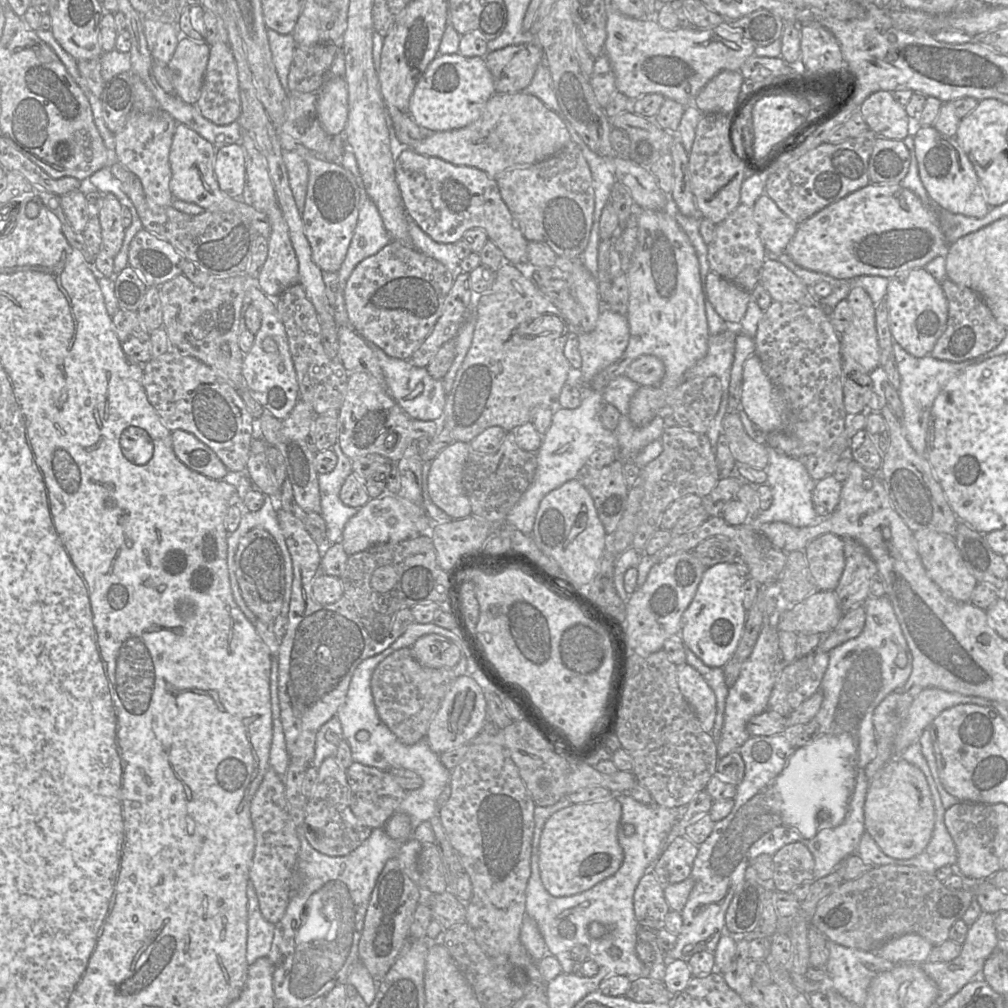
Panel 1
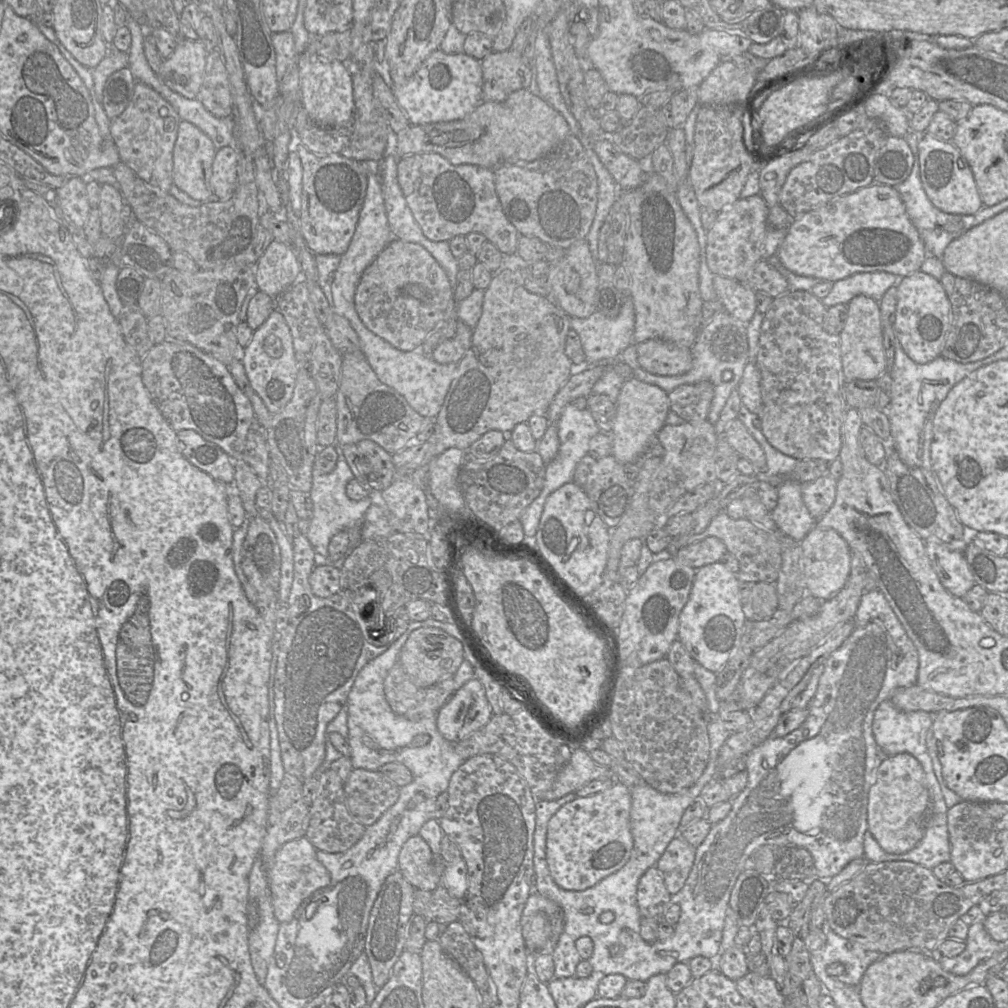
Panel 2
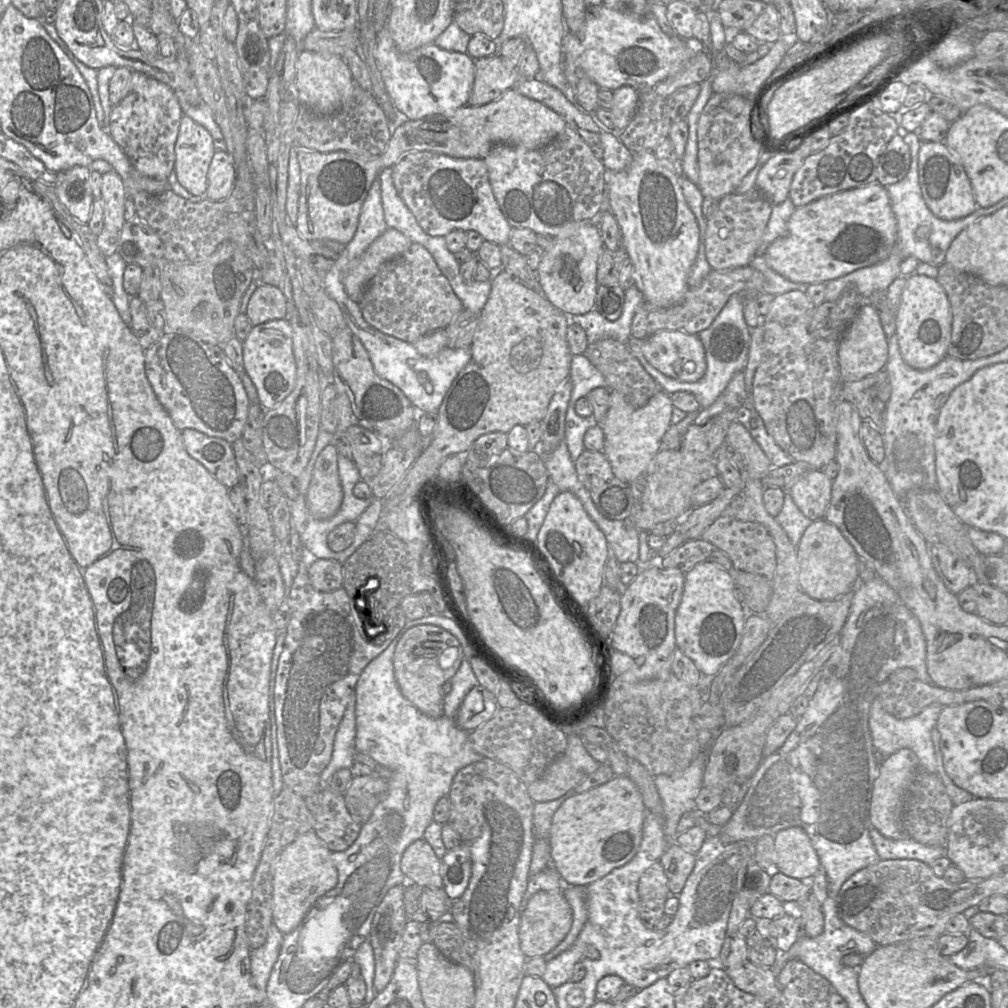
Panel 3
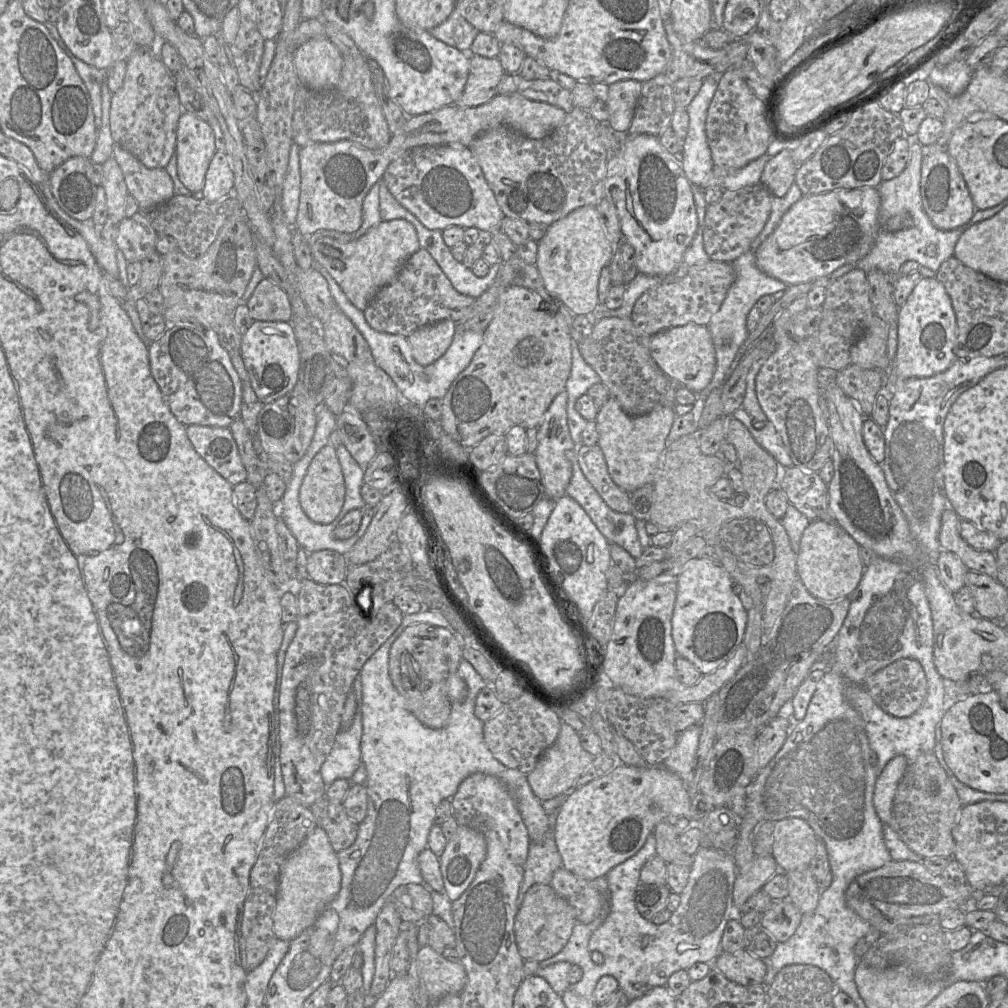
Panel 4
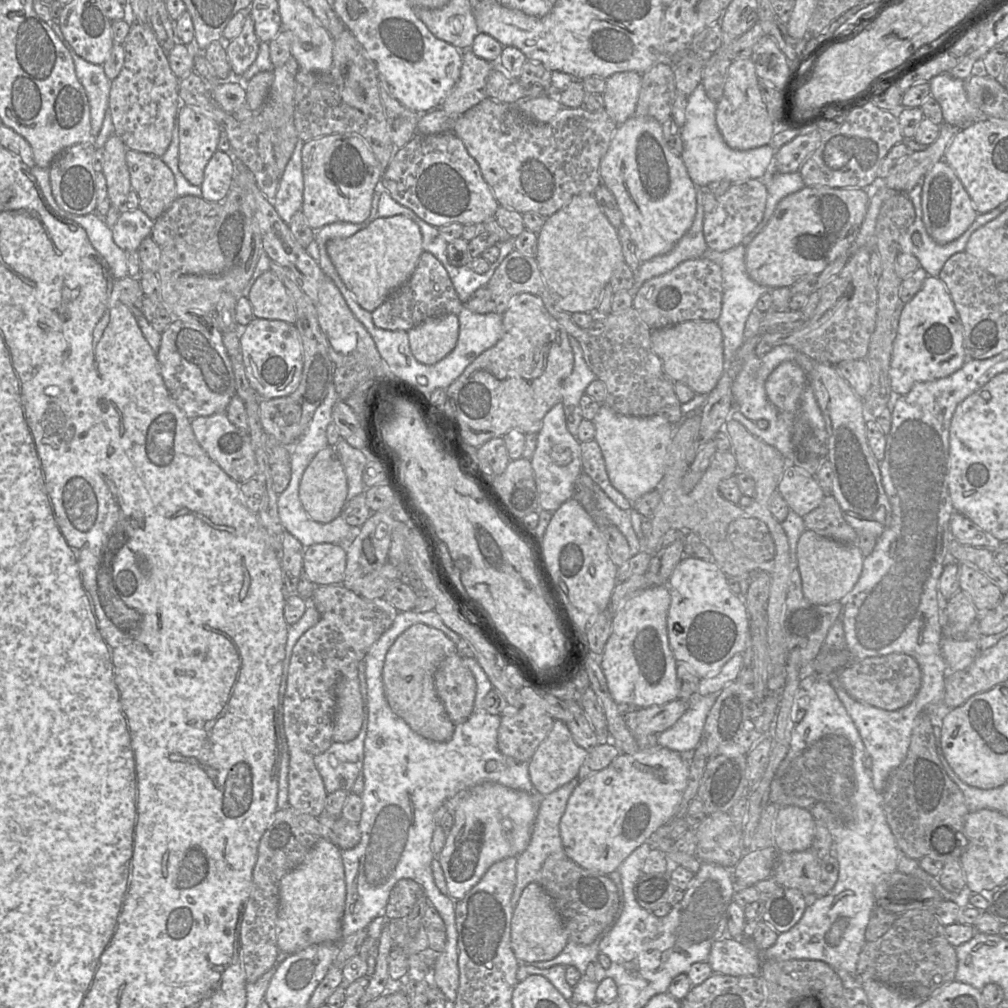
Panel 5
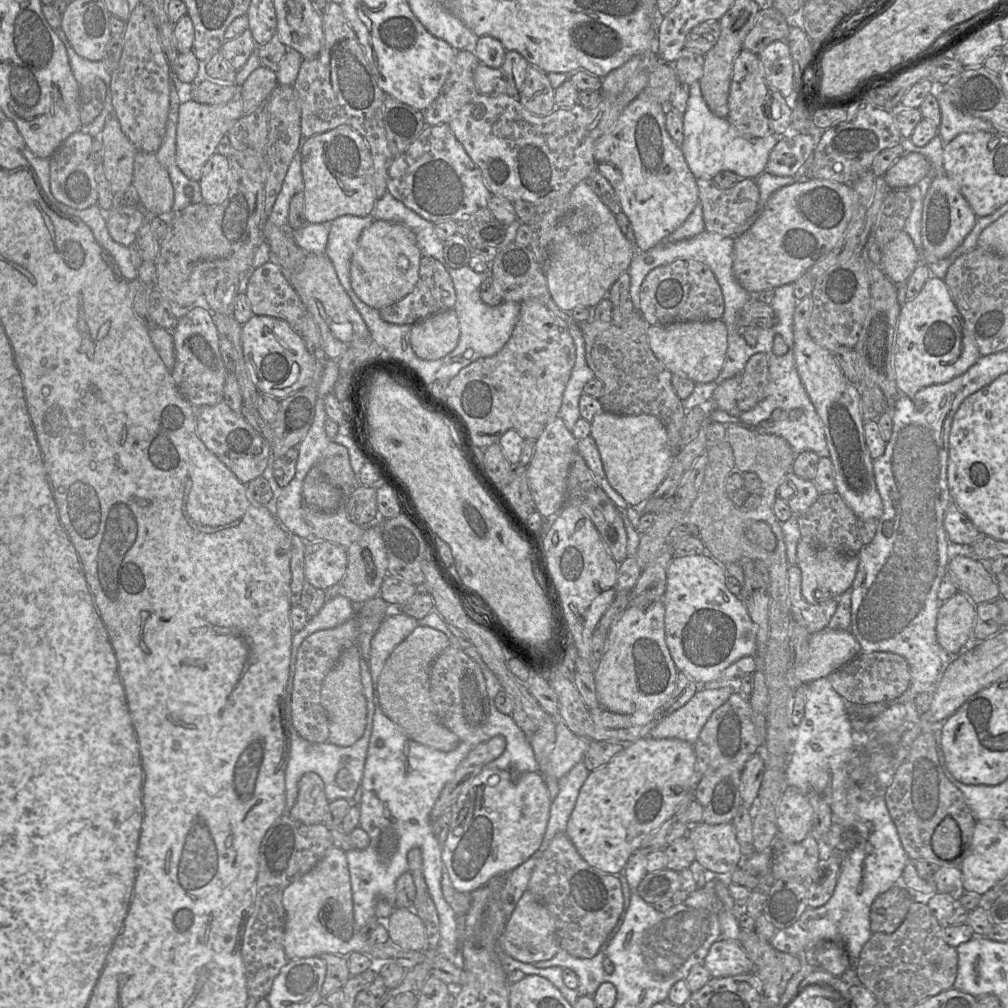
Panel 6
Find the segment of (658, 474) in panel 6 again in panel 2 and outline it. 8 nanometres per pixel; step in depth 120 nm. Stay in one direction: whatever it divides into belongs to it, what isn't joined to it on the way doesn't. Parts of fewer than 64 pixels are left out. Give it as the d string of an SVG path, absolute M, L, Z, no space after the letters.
M634 377L626 379L615 403L615 415L609 433L612 440L612 455L624 465L640 460L657 441L657 434L665 425L669 411L668 393L663 389Z

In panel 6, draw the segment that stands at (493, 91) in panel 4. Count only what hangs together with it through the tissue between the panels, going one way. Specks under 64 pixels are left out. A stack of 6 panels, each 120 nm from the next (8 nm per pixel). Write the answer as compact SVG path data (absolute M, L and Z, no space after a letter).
M471 50L456 52L453 65L439 95L423 111L426 125L448 124L477 94L474 71L480 64Z

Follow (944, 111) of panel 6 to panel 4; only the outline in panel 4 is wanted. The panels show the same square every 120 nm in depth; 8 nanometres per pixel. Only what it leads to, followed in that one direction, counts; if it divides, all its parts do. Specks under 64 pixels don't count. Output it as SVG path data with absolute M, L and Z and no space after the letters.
M966 60L951 62L947 65L936 65L928 76L928 82L942 87L950 95L960 95L968 86L972 70Z

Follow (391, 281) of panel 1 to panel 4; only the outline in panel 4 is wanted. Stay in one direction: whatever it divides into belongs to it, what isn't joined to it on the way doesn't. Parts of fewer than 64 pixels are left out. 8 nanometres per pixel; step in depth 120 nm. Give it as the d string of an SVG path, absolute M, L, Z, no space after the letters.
M420 248L405 262L392 282L380 288L372 298L364 316L379 332L408 337L416 329L438 321L468 319L475 298L459 293L430 253Z

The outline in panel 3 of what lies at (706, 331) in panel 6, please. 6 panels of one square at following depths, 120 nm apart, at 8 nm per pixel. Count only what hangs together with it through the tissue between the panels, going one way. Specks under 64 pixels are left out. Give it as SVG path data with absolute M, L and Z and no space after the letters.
M661 330L645 339L642 352L654 368L682 382L696 382L706 372L705 349L698 335Z

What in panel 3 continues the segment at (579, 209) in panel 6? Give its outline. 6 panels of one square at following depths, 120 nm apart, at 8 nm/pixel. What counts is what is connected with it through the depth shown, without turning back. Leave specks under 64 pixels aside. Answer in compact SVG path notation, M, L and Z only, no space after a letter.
M596 220L584 222L568 237L556 237L555 244L543 249L536 276L544 296L569 317L594 309L597 293L597 269L604 251L604 242Z

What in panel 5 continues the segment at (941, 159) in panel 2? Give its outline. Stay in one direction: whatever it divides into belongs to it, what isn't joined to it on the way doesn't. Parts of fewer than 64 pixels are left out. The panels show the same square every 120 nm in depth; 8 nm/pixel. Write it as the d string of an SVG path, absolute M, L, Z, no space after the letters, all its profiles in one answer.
M944 160L934 164L923 178L921 208L925 229L939 244L946 244L957 239L978 215L962 183Z

